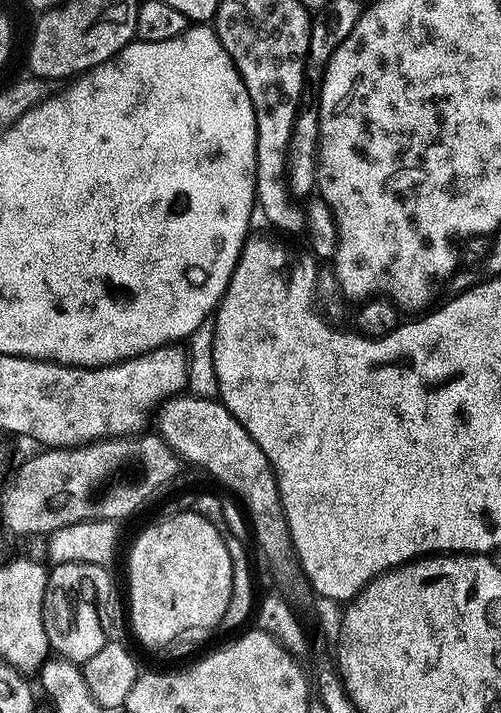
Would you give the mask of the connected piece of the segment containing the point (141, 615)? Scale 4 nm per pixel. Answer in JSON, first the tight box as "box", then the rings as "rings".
{"box":[128,511,232,648],"rings":[[[193,511],[165,515],[165,520],[144,528],[128,552],[128,612],[132,615],[132,632],[140,644],[164,648],[171,640],[195,628],[216,628],[230,606],[232,567],[230,550],[220,540],[220,532],[206,518]]]}

